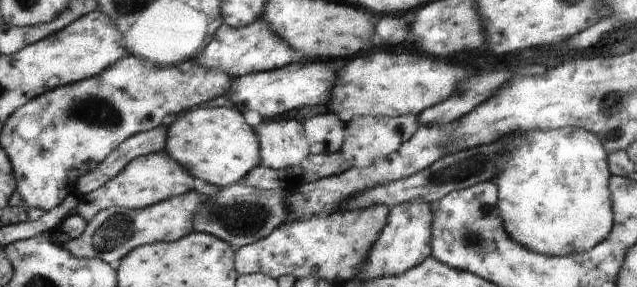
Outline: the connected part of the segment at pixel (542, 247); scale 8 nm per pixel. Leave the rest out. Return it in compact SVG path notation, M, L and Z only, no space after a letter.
M571 127L532 130L509 138L514 147L508 151L502 171L492 179L498 187L498 211L506 233L530 251L550 257L581 254L604 242L616 224L609 189L612 175L602 139L594 132Z

